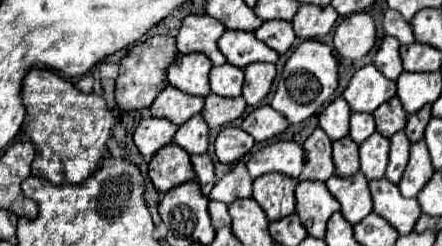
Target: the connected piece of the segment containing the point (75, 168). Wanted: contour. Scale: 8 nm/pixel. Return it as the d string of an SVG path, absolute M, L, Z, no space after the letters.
M30 69L24 77L22 87L22 99L26 105L26 135L36 145L36 157L32 161L32 175L46 177L54 185L68 185L68 183L82 183L88 179L104 161L108 155L108 139L114 133L116 117L106 107L106 101L102 95L96 93L82 93L78 91L70 81L62 79L60 75L52 73L50 69Z

